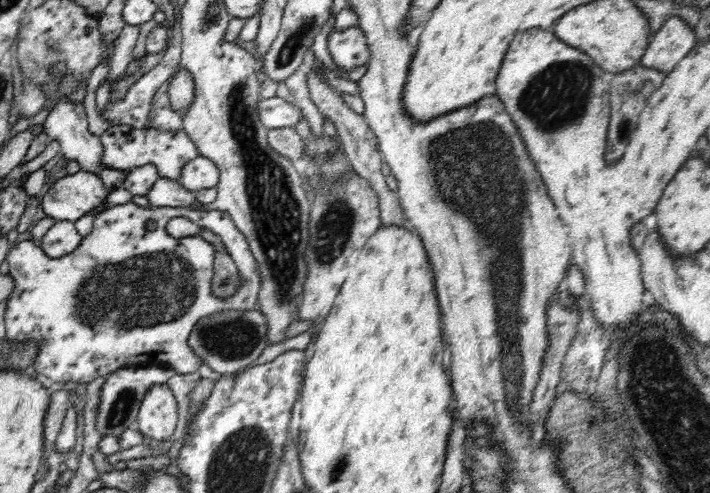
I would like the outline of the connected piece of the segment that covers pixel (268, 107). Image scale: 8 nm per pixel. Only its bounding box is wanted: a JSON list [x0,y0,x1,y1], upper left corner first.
[258,97,300,129]

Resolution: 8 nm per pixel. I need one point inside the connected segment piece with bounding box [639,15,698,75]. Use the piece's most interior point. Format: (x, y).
(673, 40)

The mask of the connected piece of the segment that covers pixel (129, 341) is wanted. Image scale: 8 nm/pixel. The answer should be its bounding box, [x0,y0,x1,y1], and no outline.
[4,201,261,384]

